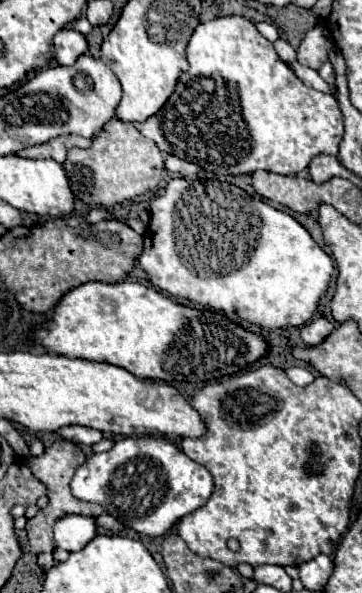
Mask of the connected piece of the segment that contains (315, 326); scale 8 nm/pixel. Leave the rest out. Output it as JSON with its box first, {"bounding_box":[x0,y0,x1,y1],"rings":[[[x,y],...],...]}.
{"bounding_box":[302,316,334,346],"rings":[[[316,316],[312,318],[304,328],[302,328],[302,340],[306,346],[316,346],[320,344],[330,332],[334,330],[334,322],[330,322],[326,316]]]}

